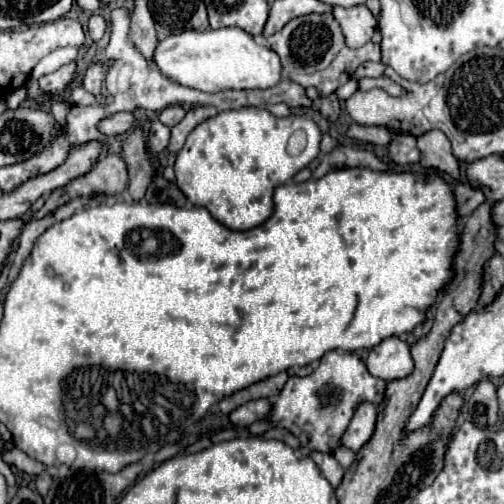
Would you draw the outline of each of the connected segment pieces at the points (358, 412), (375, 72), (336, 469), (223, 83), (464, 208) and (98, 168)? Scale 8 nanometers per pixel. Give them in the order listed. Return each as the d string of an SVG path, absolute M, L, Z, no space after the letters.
M363 402L355 408L353 418L341 436L341 444L351 448L353 452L359 452L359 448L371 438L371 432L375 430L375 408L377 404Z
M363 62L363 64L357 68L355 78L357 78L357 80L361 80L363 76L379 78L379 76L383 76L383 70L385 70L385 66L383 66L381 62Z
M309 452L309 458L319 464L321 472L323 472L323 476L329 480L329 484L331 484L333 488L337 488L339 482L341 482L341 478L343 478L343 468L341 468L341 464L339 464L331 454L325 454L325 452Z
M207 28L207 30L187 30L181 34L171 34L157 42L153 60L157 68L173 82L195 88L201 92L219 90L251 90L251 88L271 88L281 80L279 56L259 46L241 28Z
M457 184L453 188L453 196L455 196L455 202L457 202L457 216L459 218L469 216L475 208L479 208L479 204L485 202L483 192L477 190L477 188L471 188L469 184Z
M107 154L101 156L99 162L93 164L93 168L71 180L63 188L63 200L71 200L77 196L91 196L91 194L109 194L115 196L125 190L127 186L127 168L119 154Z

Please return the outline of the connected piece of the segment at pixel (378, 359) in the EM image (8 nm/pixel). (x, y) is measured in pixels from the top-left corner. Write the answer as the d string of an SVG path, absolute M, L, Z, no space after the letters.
M397 336L385 338L369 352L365 364L373 376L385 382L405 378L411 374L411 368L413 368L409 344Z

